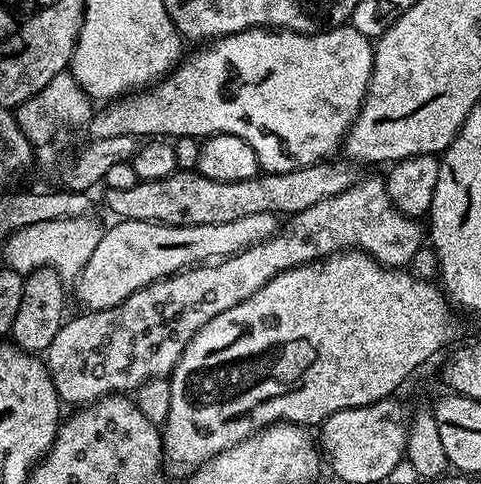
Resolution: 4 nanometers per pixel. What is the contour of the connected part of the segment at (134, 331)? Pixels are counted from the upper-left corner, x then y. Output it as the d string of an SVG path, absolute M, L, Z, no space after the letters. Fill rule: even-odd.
M360 179L349 190L335 194L333 198L325 198L325 202L309 206L309 210L294 213L290 220L291 228L284 227L270 240L238 252L236 256L228 256L226 260L198 268L188 268L165 280L157 280L148 288L134 292L124 304L104 312L84 311L83 316L72 315L45 353L45 363L60 401L64 405L86 406L107 396L134 393L153 379L170 377L191 339L206 324L213 322L213 318L219 314L225 314L225 310L237 306L237 302L245 302L245 298L257 294L261 286L285 270L311 264L314 260L325 260L336 252L348 250L367 252L378 264L403 270L410 265L413 254L417 254L417 250L425 244L424 225L422 228L418 219L401 214L391 205L387 185L382 179Z

